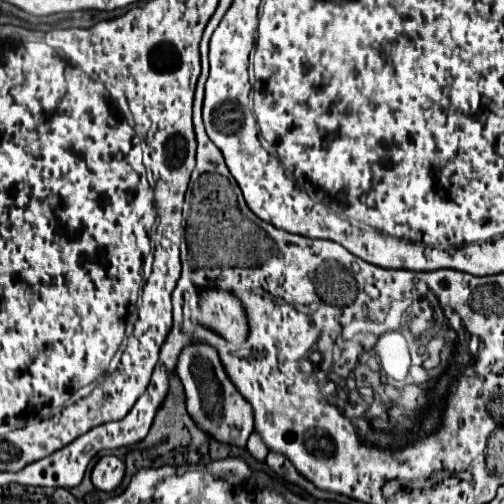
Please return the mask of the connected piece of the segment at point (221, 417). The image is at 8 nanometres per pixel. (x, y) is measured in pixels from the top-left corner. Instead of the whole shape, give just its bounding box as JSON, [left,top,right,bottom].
[176,344,252,448]

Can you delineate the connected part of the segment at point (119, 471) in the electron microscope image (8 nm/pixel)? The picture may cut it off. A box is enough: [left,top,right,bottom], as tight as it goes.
[92,456,126,492]

